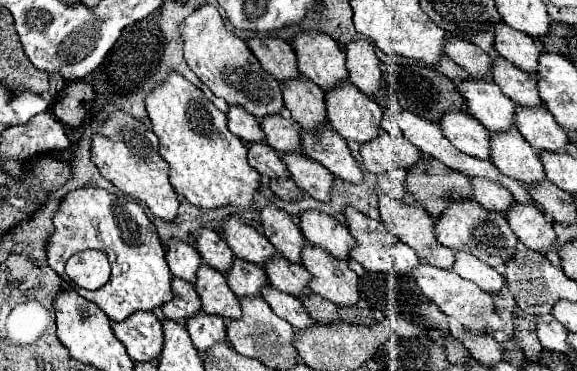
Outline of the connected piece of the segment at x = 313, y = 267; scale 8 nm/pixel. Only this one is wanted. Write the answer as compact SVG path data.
M306 245L302 249L302 263L312 275L308 287L314 293L340 307L354 305L358 301L358 275L348 267L346 261L330 257L330 253L324 253L320 247Z

